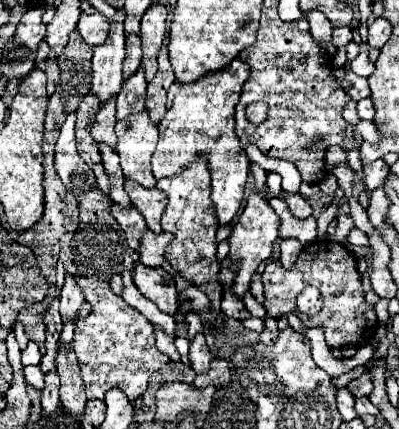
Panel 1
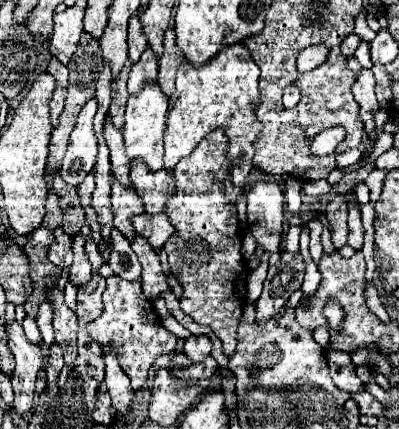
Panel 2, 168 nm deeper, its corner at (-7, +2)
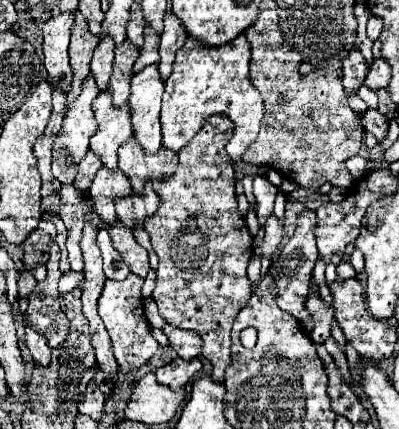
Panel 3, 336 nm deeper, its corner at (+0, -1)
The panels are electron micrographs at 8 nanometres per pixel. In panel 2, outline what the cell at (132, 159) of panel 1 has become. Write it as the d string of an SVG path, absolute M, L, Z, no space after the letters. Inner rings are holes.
M156 83L146 85L138 95L132 95L126 105L126 123L124 123L124 147L130 159L142 159L150 171L162 169L162 135L166 127L166 113L168 113L168 97L160 91Z

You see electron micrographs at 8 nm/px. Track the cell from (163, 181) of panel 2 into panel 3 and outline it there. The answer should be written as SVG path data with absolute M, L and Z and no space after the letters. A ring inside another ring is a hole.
M129 138L125 144L121 144L119 168L129 176L133 190L141 192L147 180L159 180L175 172L177 154L165 146L155 154L147 154L135 138Z

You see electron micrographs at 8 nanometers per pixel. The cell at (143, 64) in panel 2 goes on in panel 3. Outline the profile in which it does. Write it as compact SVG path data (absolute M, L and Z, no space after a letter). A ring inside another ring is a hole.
M147 26L145 28L145 44L141 48L139 60L135 62L135 72L139 72L141 68L145 68L157 60L159 60L159 34Z

